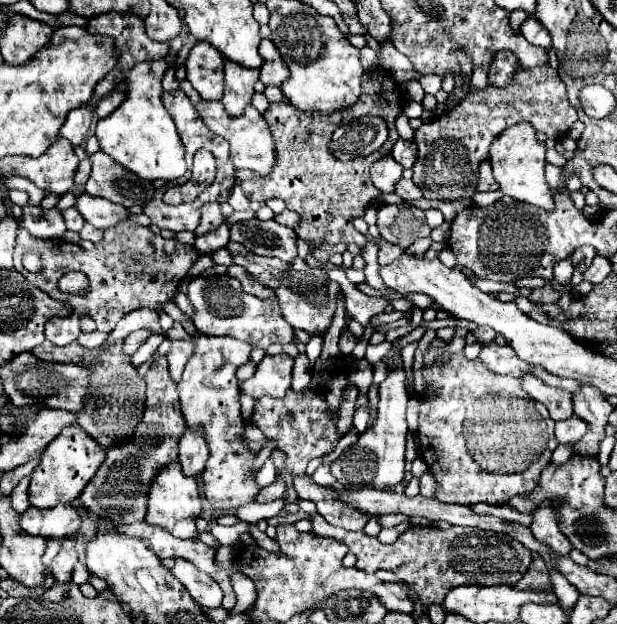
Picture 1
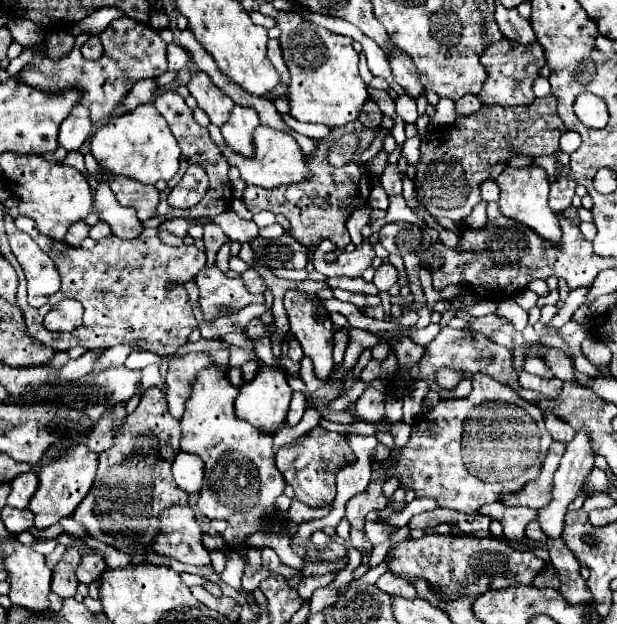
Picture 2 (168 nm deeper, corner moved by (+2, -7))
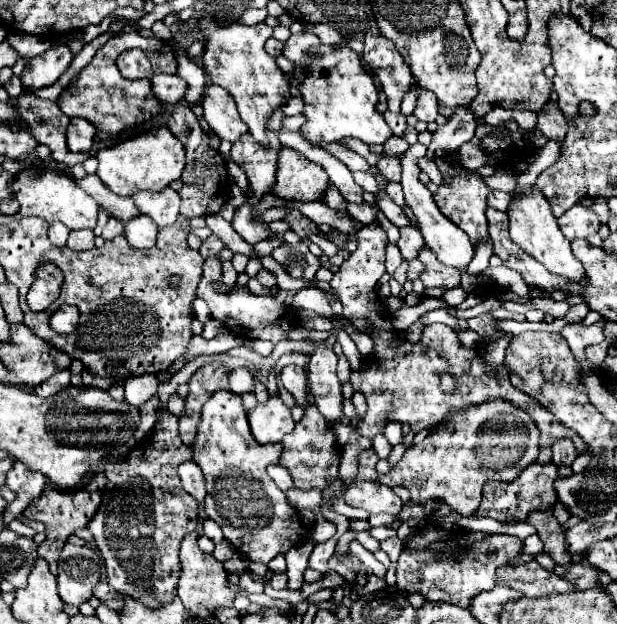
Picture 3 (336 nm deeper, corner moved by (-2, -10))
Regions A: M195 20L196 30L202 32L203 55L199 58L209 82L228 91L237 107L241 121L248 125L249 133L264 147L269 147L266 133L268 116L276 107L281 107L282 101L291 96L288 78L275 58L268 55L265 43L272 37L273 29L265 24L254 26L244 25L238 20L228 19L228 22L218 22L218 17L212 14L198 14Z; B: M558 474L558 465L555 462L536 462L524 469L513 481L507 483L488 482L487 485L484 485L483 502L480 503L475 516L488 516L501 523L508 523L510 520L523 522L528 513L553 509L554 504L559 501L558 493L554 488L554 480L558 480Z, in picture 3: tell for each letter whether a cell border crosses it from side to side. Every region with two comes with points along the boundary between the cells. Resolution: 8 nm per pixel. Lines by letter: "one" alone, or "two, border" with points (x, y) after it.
A: one
B: one

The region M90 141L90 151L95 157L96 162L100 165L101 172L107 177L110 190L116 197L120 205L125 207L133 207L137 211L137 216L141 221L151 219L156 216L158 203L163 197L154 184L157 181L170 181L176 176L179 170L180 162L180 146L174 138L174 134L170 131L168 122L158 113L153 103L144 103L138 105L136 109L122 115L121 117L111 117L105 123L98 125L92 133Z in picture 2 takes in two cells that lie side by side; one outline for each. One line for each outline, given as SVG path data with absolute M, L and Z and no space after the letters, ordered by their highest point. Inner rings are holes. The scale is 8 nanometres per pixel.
M153 103L138 105L126 115L109 118L94 129L89 140L89 153L95 157L104 177L123 176L154 186L157 181L170 181L178 173L180 146Z
M123 176L107 178L107 182L118 203L133 207L141 221L156 216L158 203L163 198L156 187Z

